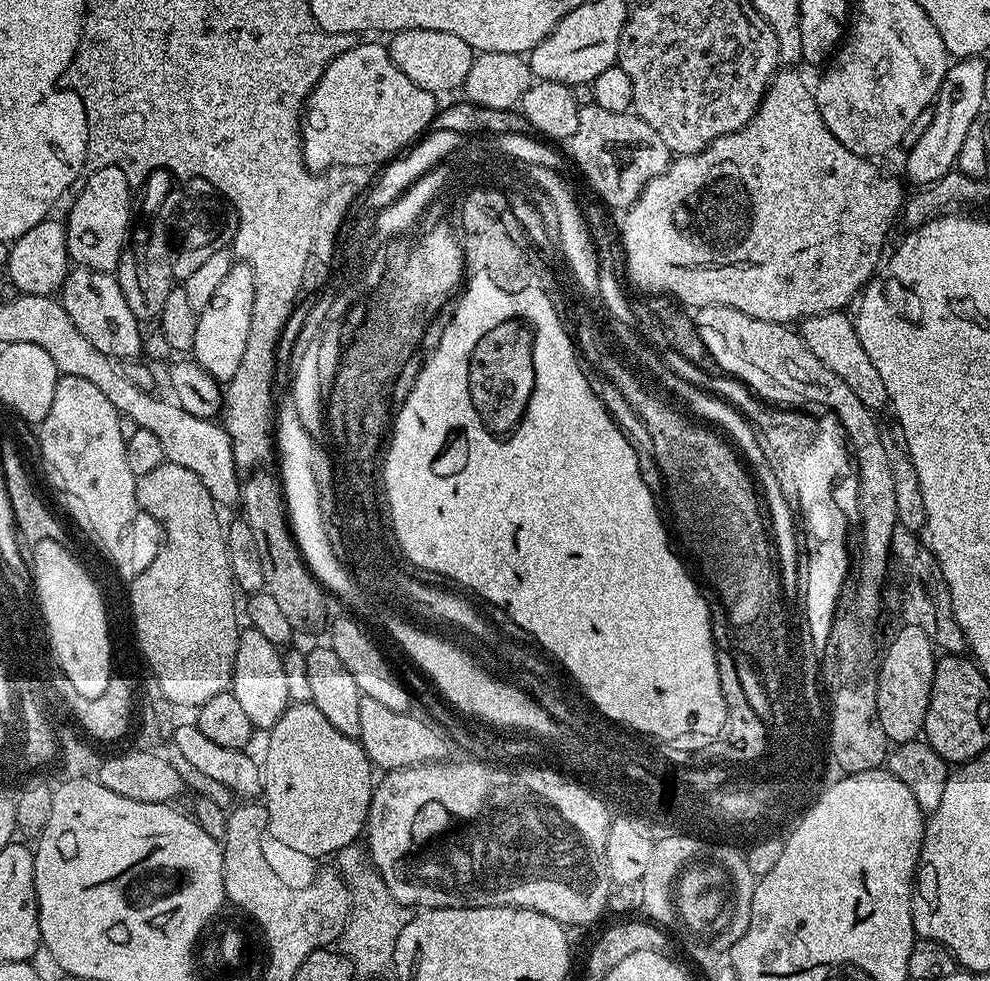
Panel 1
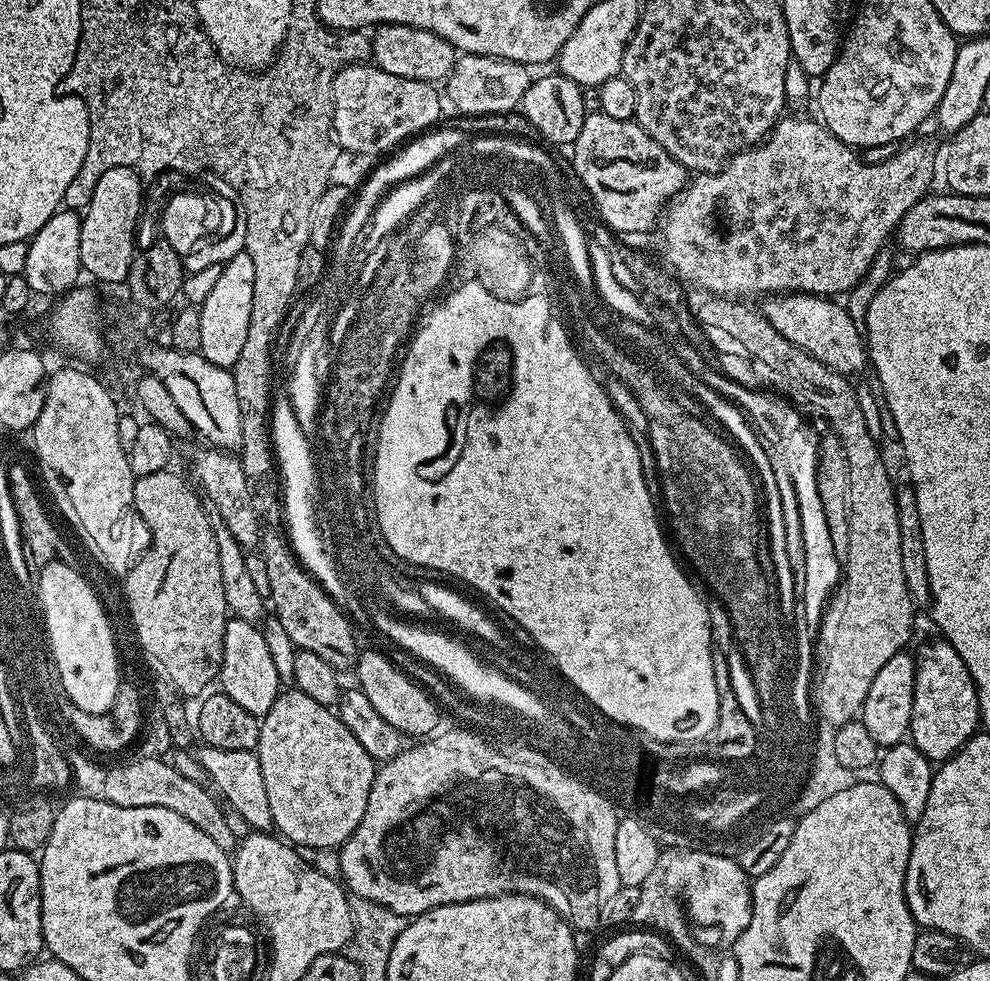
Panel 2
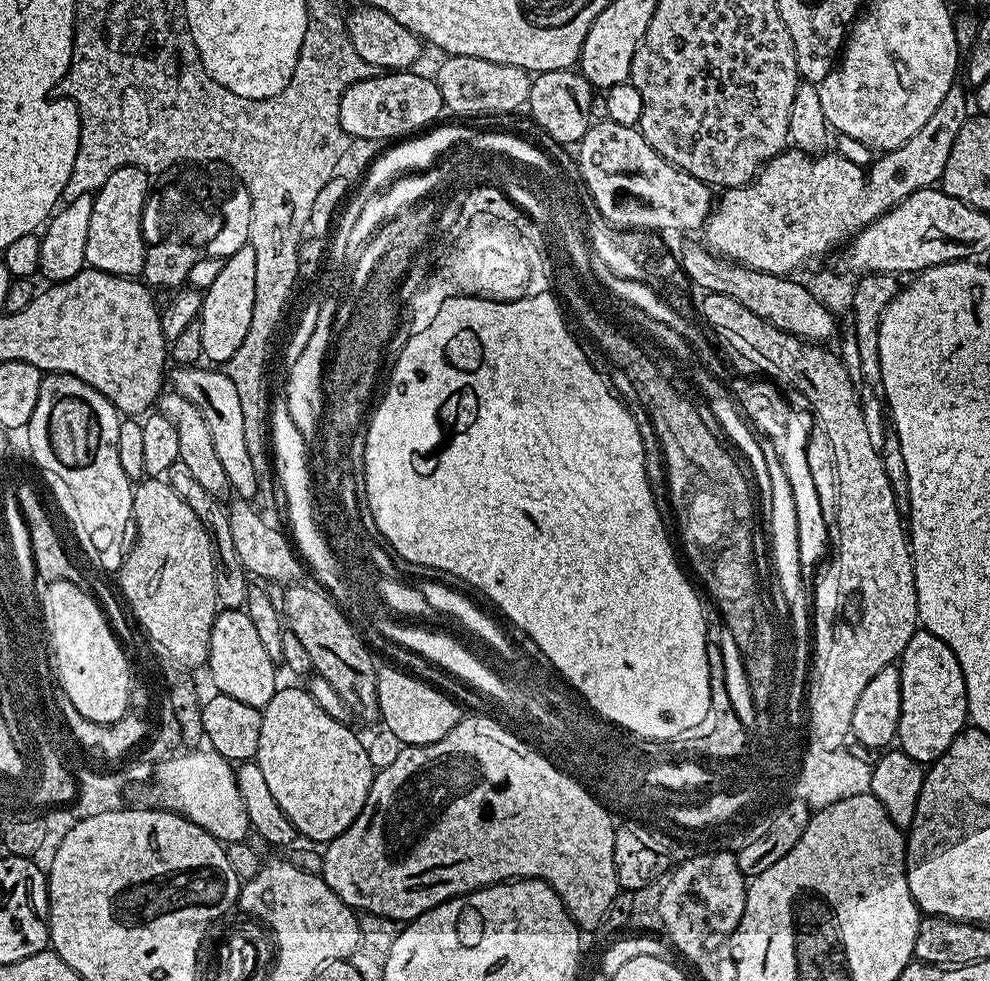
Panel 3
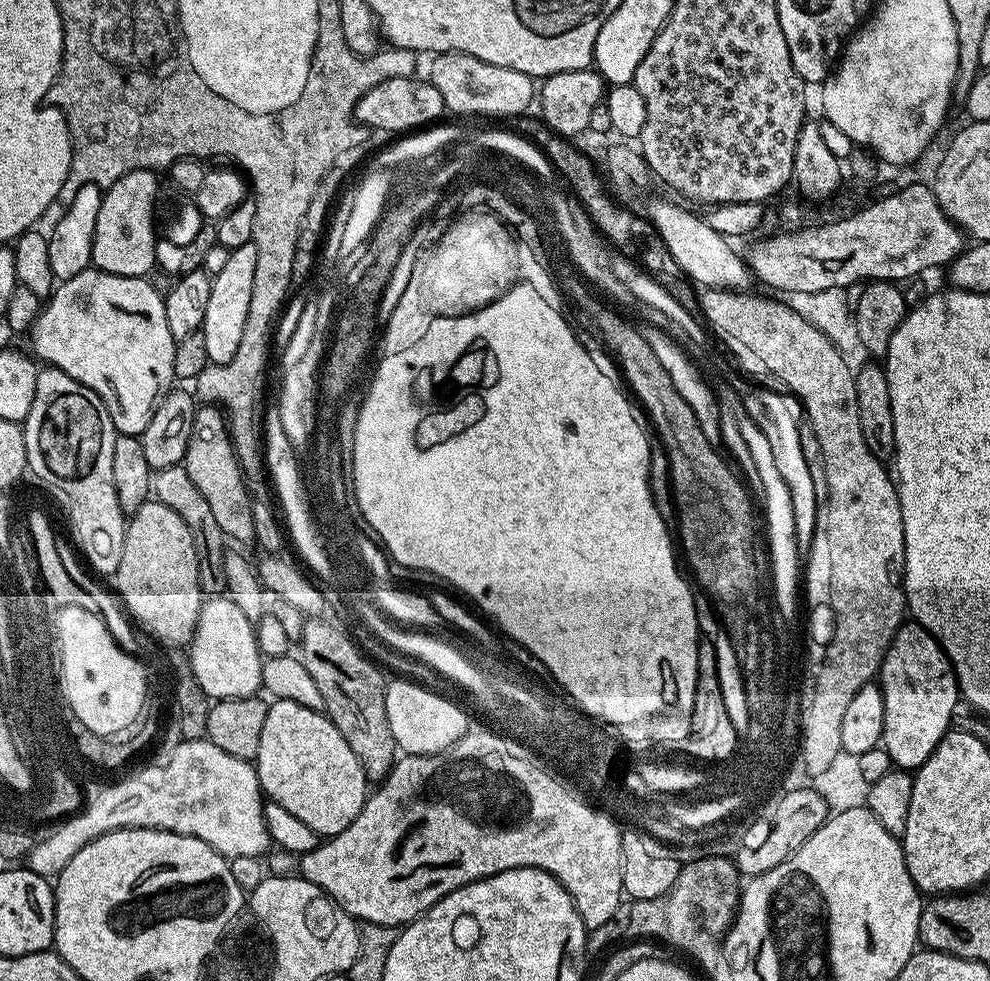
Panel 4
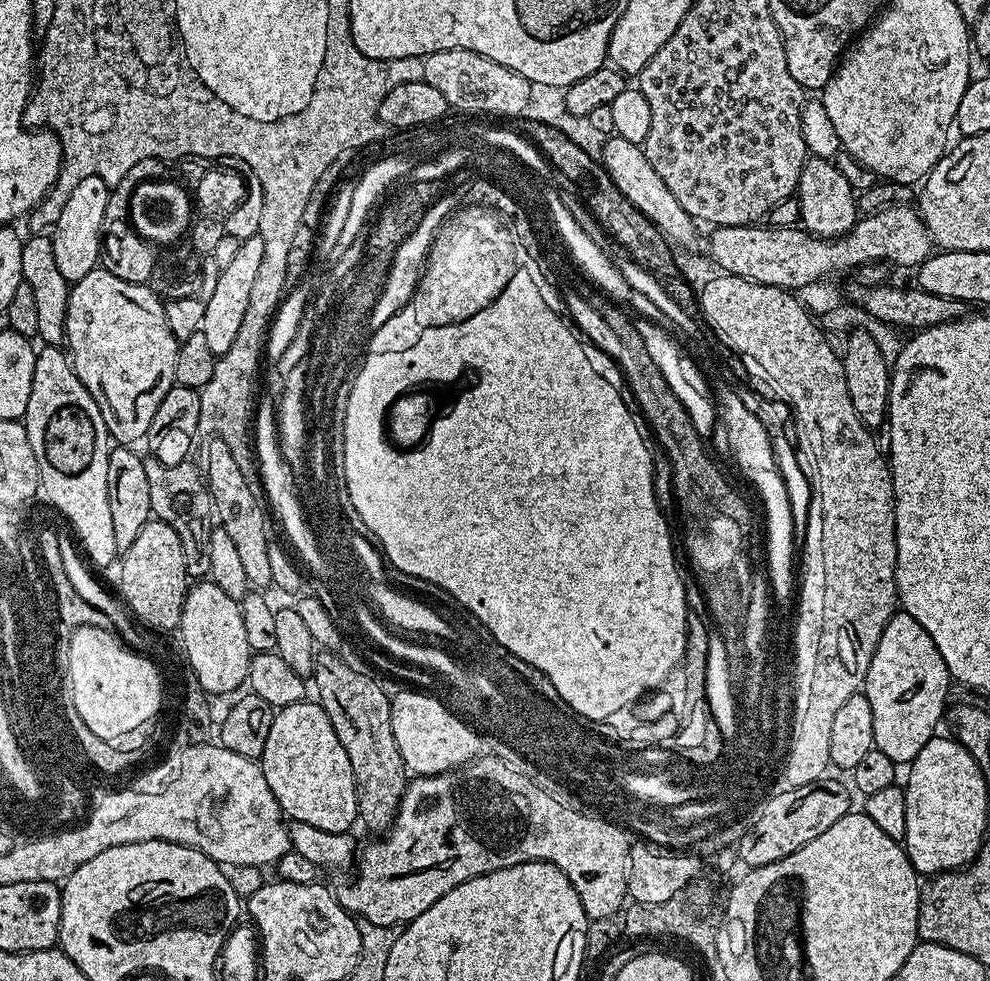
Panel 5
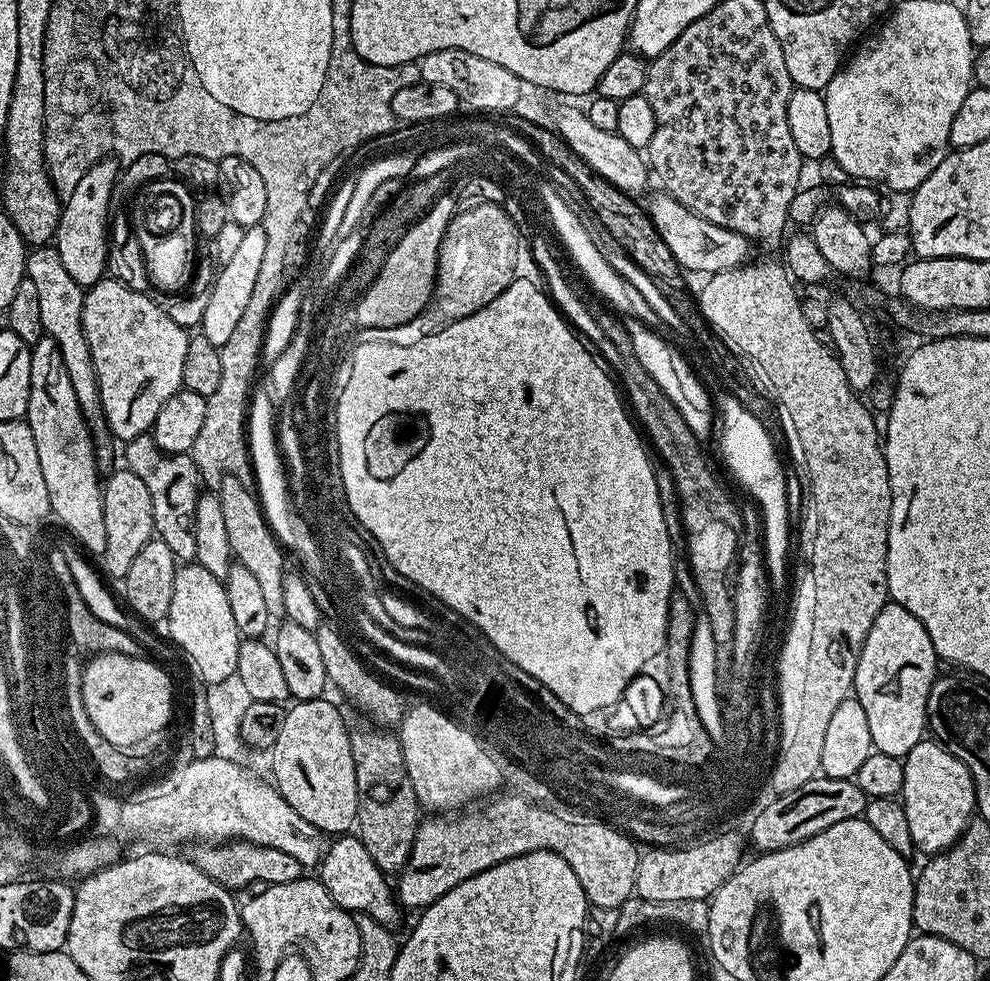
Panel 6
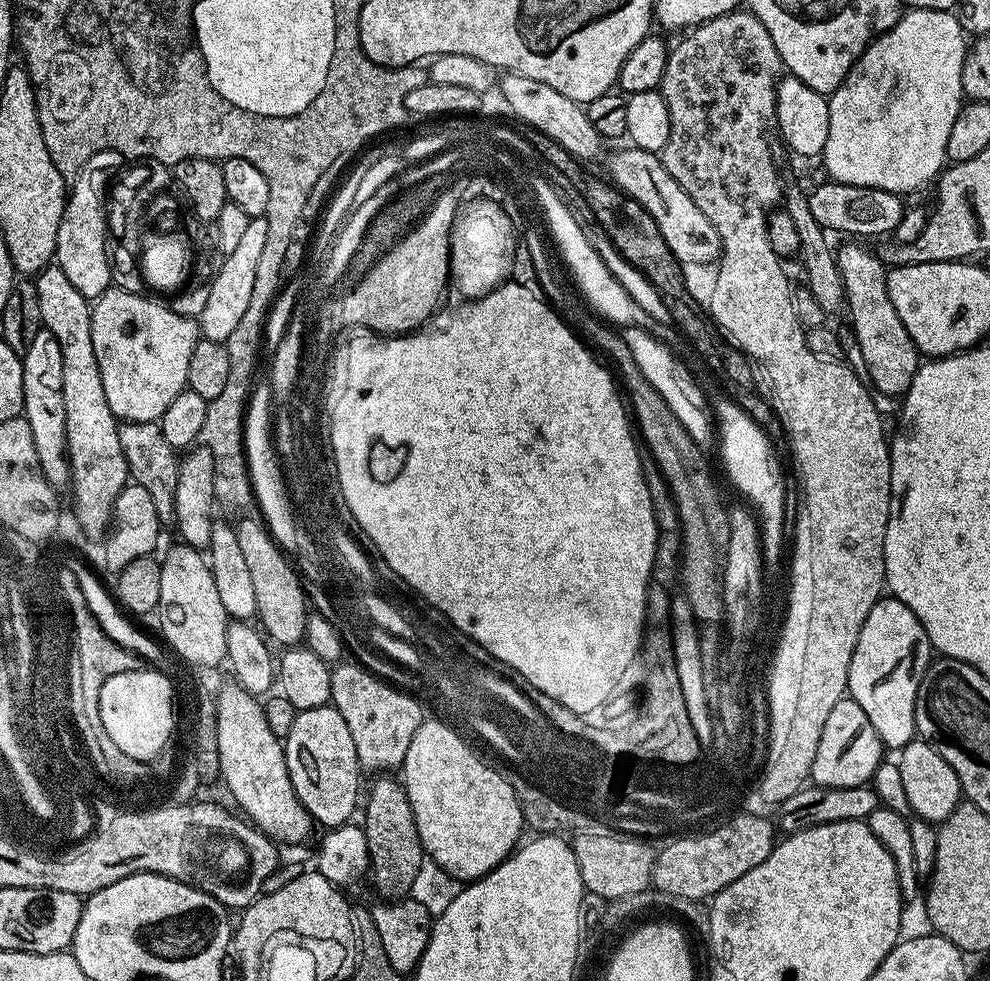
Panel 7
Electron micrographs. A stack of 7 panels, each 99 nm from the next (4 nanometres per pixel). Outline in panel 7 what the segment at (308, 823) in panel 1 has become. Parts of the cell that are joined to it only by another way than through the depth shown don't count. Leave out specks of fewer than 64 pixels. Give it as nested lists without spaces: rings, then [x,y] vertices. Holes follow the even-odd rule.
[[[331,706],[297,711],[282,743],[292,789],[296,791],[304,811],[317,825],[325,824],[323,827],[328,830],[349,823],[353,819],[356,799],[362,796],[362,769],[356,759],[354,738],[350,738],[350,730],[342,714]]]

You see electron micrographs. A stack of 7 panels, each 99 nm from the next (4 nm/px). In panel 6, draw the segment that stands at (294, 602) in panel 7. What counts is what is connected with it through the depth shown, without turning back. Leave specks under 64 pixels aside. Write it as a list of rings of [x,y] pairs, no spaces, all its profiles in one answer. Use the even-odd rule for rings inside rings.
[[[224,476],[218,489],[218,497],[222,506],[223,517],[226,518],[226,531],[229,544],[232,547],[233,557],[246,566],[246,570],[251,570],[254,578],[259,582],[266,601],[266,610],[274,618],[284,616],[284,606],[282,604],[282,582],[286,565],[284,565],[285,549],[281,541],[276,540],[272,533],[272,528],[268,525],[268,520],[264,517],[264,512],[260,509],[260,504],[256,501],[255,491],[252,488],[242,486],[238,478]]]

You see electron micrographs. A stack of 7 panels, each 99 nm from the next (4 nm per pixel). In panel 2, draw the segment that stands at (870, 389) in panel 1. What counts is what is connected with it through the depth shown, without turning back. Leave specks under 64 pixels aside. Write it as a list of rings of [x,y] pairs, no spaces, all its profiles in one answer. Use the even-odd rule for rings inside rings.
[[[785,292],[773,295],[765,303],[768,305],[762,308],[762,314],[766,322],[770,322],[770,326],[774,326],[778,334],[782,334],[782,338],[786,338],[786,342],[798,346],[806,354],[810,354],[815,360],[825,364],[827,368],[834,369],[841,376],[852,378],[855,377],[855,372],[862,371],[869,363],[868,349],[857,317],[855,320],[842,305],[836,303],[840,302],[827,296],[811,296],[808,292]]]

